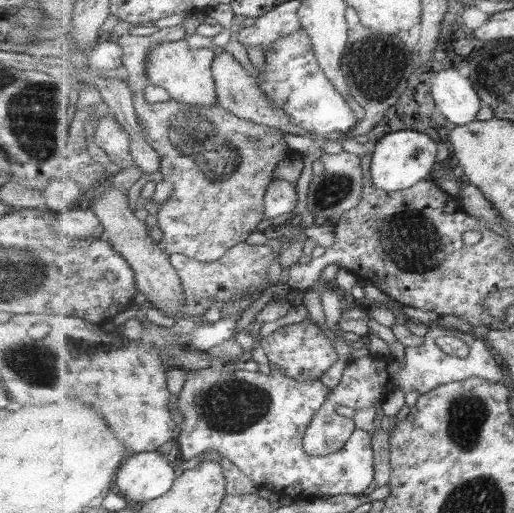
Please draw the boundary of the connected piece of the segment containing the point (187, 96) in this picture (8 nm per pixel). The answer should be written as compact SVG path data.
M187 40L163 41L147 57L149 83L164 88L176 101L199 106L218 104L218 91L213 77L213 61L218 53L213 47L195 48Z

